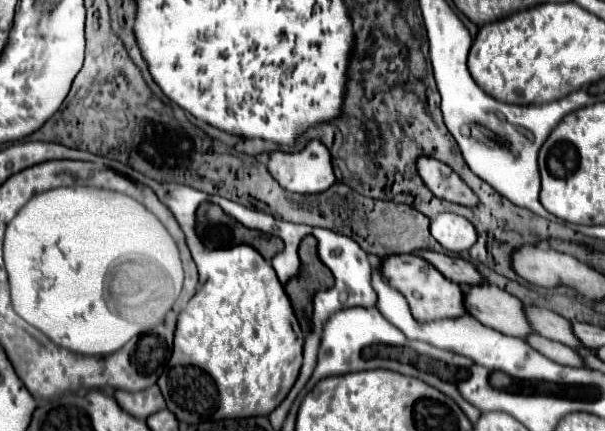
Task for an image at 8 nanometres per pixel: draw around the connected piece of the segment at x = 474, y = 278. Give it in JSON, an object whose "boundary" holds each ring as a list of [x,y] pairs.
{"boundary":[[[419,250],[417,252],[423,260],[427,260],[433,268],[437,268],[447,280],[459,284],[459,286],[471,286],[471,284],[479,284],[483,282],[481,274],[475,270],[475,266],[467,260],[461,258],[451,258],[447,254],[439,254],[433,250]]]}

